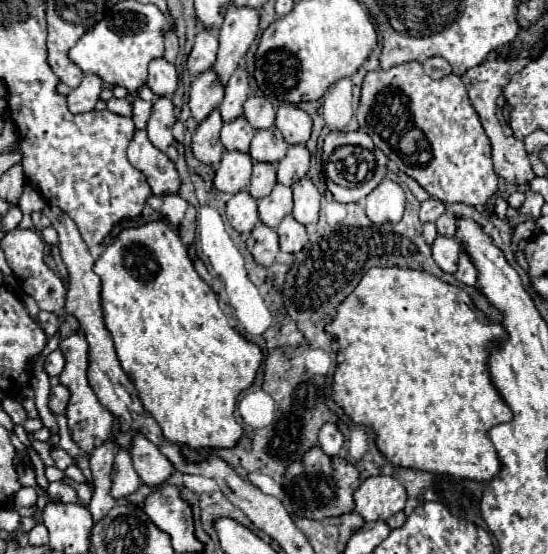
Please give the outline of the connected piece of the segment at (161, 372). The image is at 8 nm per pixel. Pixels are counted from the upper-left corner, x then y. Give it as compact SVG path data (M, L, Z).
M164 221L124 229L98 257L94 273L102 279L100 297L104 323L114 339L118 361L138 389L144 409L160 425L164 437L190 451L236 447L244 433L234 419L236 401L256 379L262 365L262 351L228 323L216 293L192 267L188 249L182 245L178 231Z

